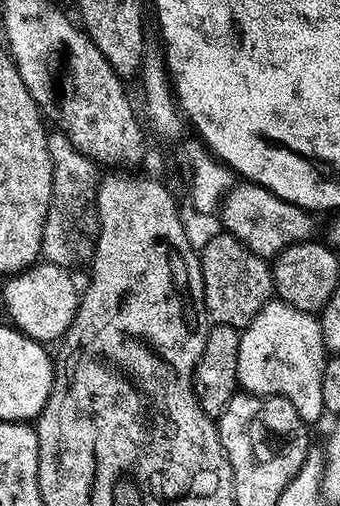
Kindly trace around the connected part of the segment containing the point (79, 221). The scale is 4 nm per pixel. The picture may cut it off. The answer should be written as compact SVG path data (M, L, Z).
M54 131L47 136L48 151L54 164L54 190L44 223L42 257L49 264L70 271L73 265L85 266L94 258L98 242L99 166L70 144L65 134Z

